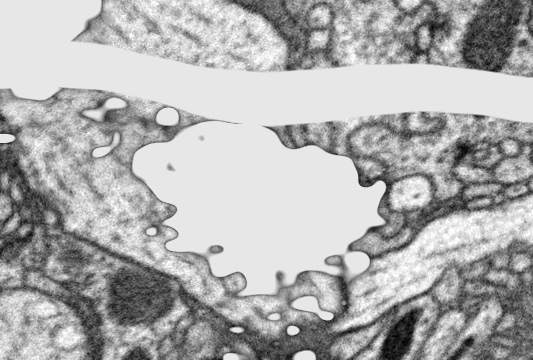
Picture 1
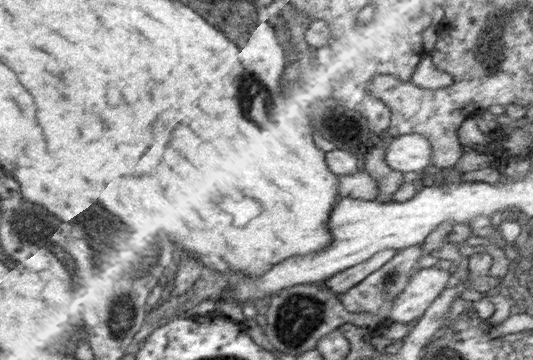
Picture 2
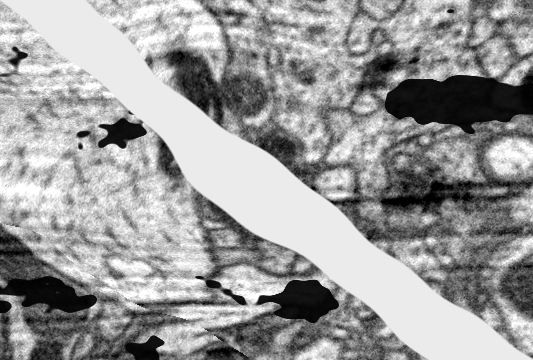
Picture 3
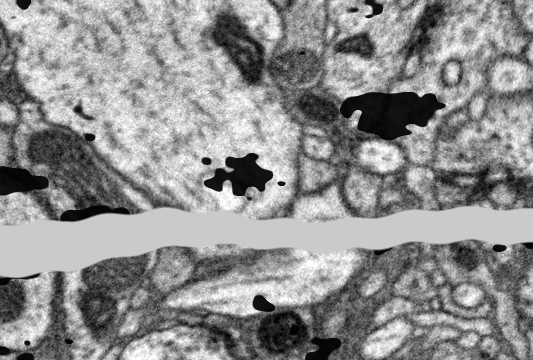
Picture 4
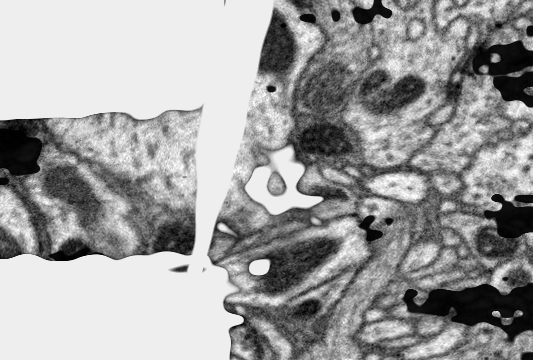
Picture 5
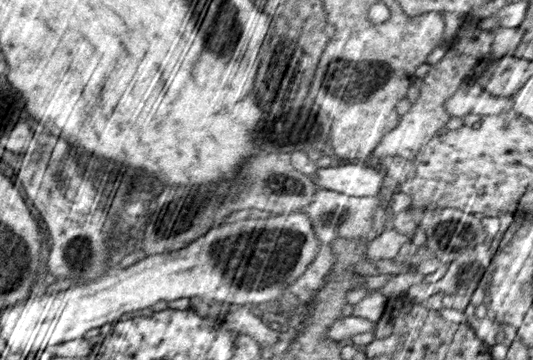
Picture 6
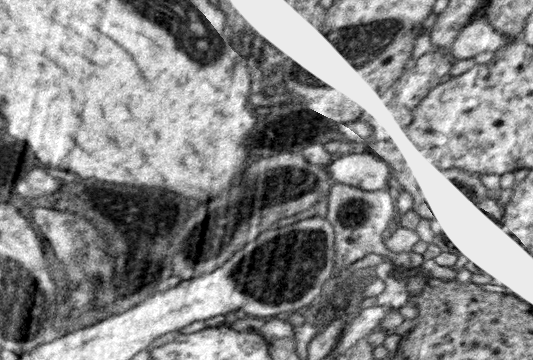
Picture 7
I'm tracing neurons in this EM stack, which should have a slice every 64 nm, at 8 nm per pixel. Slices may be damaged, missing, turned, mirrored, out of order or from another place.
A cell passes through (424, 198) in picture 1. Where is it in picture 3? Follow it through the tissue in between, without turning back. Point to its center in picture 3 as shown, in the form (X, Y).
(336, 185)

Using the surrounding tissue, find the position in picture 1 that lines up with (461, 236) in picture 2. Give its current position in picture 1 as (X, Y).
(468, 272)

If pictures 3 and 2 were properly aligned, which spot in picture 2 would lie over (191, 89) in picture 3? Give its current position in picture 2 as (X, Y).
(240, 84)

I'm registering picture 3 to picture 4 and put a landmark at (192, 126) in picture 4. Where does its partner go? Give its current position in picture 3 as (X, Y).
(98, 207)

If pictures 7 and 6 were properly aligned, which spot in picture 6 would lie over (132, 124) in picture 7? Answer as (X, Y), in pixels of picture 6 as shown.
(133, 91)

